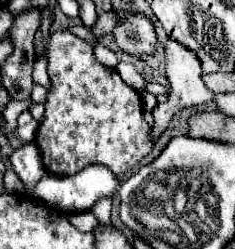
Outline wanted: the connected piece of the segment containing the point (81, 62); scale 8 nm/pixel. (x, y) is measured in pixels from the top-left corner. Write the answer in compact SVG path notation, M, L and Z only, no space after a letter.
M68 29L52 31L46 53L48 53L50 89L44 101L46 111L36 131L36 143L40 147L46 171L52 175L74 175L92 163L102 163L114 169L114 173L118 175L124 175L126 171L134 169L154 147L154 141L150 137L150 125L144 121L142 115L140 93L130 85L126 85L116 69L102 65L94 57L92 45L72 35Z

